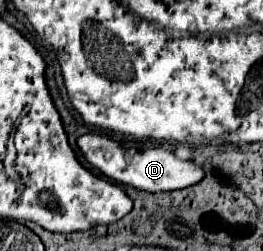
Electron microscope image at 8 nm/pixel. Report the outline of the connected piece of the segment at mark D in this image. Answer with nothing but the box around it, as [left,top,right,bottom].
[78,133,204,191]

